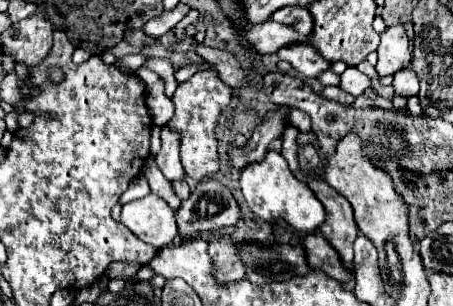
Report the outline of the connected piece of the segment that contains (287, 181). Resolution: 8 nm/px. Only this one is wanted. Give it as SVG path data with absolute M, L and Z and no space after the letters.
M270 150L262 162L254 162L254 164L246 166L240 176L240 186L242 186L248 208L262 220L282 218L292 228L304 230L304 232L312 232L324 222L326 212L324 212L322 202L314 196L314 192L306 184L302 184L290 172L290 168L280 152Z

